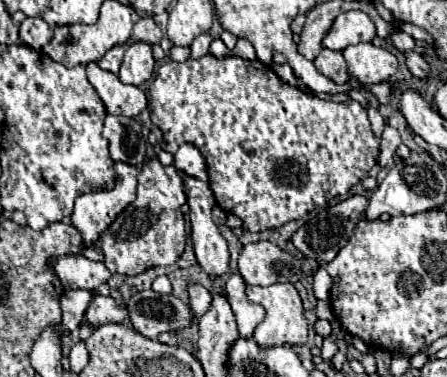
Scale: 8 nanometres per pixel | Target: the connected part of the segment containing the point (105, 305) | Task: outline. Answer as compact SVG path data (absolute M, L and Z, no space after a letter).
M96 295L92 299L92 303L86 309L86 323L92 329L102 327L104 323L124 323L126 327L132 327L126 305L114 297L110 297L110 295L108 297Z

